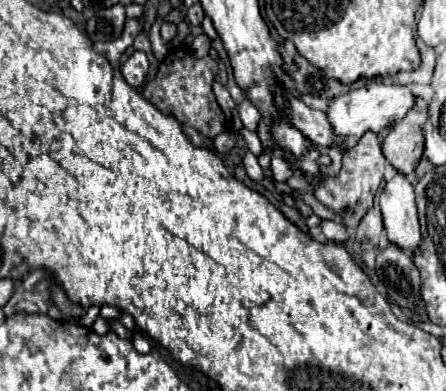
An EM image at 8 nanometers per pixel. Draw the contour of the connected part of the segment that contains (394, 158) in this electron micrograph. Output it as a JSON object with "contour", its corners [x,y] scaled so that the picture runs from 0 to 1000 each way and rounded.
{"contour":[[[933,253],[910,299],[879,320],[865,355],[857,361],[857,391],[892,442],[919,448],[933,437],[933,422],[951,386],[955,299],[960,269],[946,253]]]}

